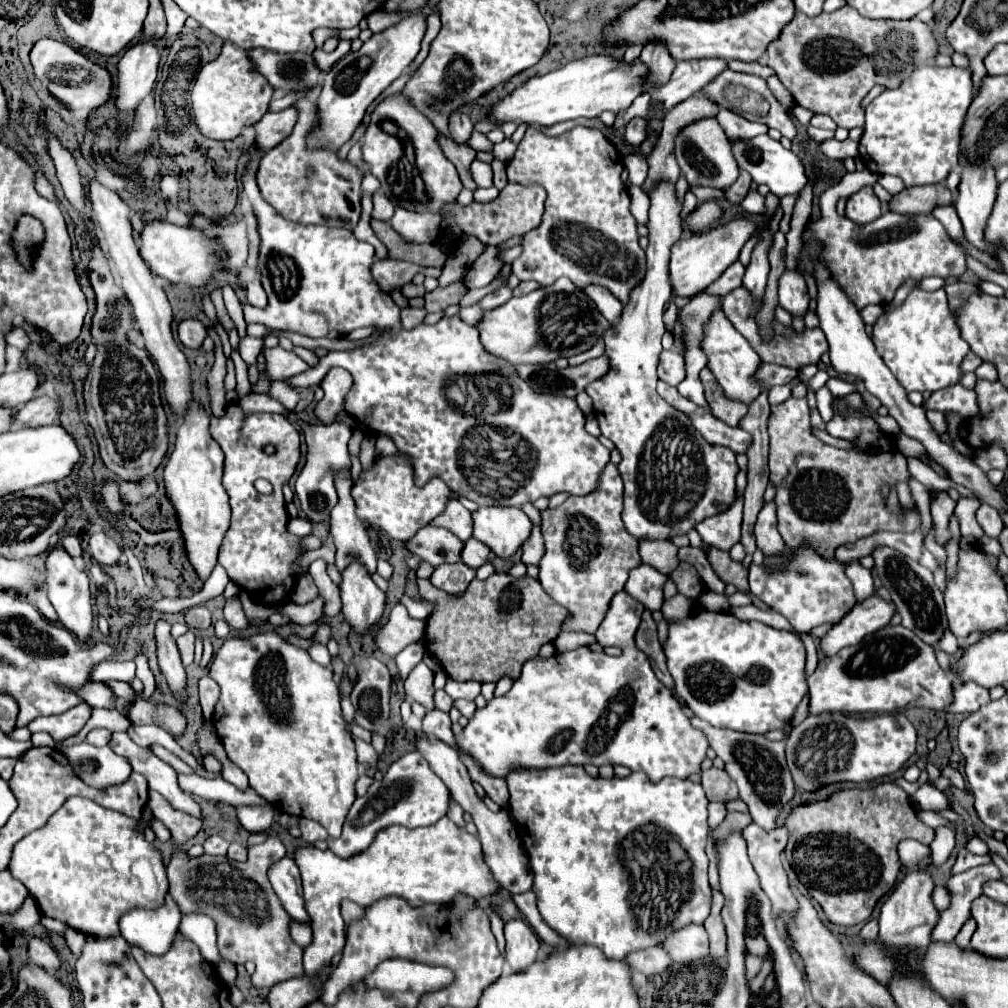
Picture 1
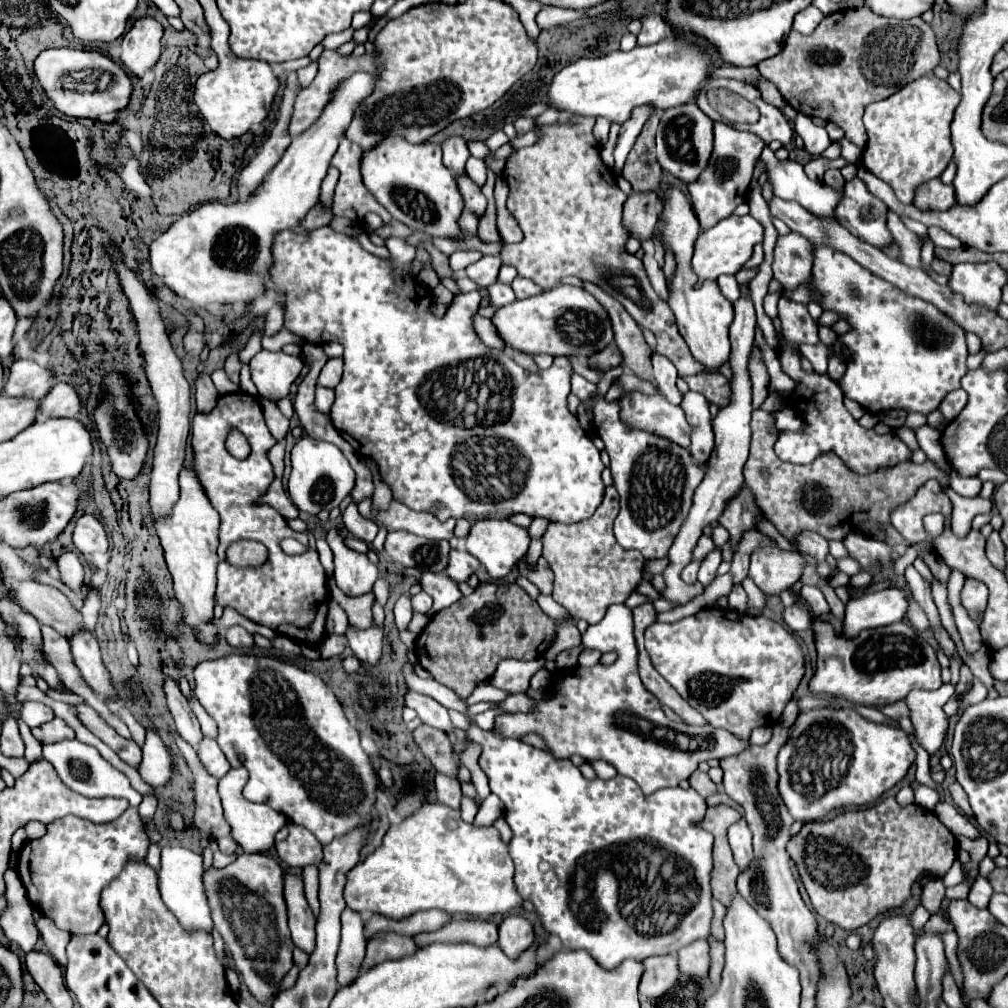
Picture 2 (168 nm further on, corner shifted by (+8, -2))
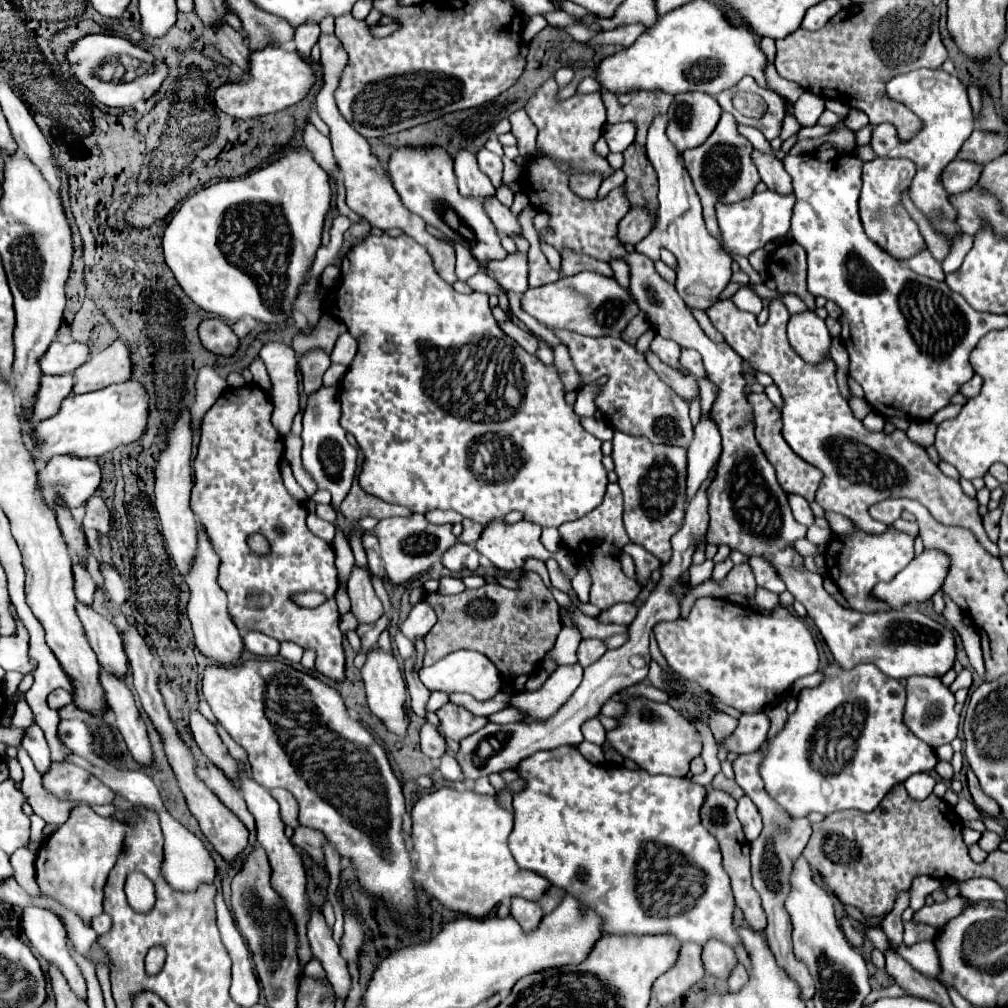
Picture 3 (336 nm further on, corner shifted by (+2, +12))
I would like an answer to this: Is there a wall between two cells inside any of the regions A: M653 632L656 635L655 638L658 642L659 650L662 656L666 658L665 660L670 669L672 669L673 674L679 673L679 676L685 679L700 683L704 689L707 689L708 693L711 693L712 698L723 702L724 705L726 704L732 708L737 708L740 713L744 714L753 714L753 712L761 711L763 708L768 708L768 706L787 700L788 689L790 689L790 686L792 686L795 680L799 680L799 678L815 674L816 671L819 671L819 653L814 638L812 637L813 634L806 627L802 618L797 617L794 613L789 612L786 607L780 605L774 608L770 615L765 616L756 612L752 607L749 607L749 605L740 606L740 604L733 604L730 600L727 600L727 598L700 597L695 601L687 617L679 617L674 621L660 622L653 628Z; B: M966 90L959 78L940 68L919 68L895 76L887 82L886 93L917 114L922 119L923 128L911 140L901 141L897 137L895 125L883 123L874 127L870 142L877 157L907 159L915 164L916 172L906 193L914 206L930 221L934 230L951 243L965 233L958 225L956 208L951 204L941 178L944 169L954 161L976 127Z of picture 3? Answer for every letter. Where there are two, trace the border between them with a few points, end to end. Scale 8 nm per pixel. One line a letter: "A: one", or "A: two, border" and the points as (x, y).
A: one
B: one

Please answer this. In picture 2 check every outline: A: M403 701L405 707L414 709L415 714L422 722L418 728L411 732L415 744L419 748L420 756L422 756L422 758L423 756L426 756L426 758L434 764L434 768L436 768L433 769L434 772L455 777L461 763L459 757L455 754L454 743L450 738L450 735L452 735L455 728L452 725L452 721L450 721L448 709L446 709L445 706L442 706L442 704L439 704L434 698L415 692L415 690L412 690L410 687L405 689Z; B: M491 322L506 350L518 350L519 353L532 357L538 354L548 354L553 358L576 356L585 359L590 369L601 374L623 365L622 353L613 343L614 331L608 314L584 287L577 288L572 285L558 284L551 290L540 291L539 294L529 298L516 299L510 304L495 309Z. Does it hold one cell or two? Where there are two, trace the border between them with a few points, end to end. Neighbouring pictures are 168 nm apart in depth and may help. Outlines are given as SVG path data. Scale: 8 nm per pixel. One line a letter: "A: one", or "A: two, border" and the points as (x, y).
A: two, border (422, 723), (442, 729), (449, 735)
B: two, border (613, 344), (598, 350), (584, 358)

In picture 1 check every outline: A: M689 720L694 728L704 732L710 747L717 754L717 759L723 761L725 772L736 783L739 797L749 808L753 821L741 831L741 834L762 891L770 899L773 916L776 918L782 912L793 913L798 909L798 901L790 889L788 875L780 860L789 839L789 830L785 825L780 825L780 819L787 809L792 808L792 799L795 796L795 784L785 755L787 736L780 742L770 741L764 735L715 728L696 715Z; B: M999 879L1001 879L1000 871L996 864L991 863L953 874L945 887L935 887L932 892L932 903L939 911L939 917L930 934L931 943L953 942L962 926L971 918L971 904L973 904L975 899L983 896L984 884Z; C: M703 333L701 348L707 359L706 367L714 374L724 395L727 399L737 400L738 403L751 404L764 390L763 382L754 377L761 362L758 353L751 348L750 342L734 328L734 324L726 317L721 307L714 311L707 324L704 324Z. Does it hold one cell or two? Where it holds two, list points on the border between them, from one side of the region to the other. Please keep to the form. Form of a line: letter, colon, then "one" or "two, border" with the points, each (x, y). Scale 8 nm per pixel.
A: two, border (753, 821), (766, 830), (780, 826)
B: two, border (945, 886), (949, 894), (949, 904), (939, 912)
C: one

